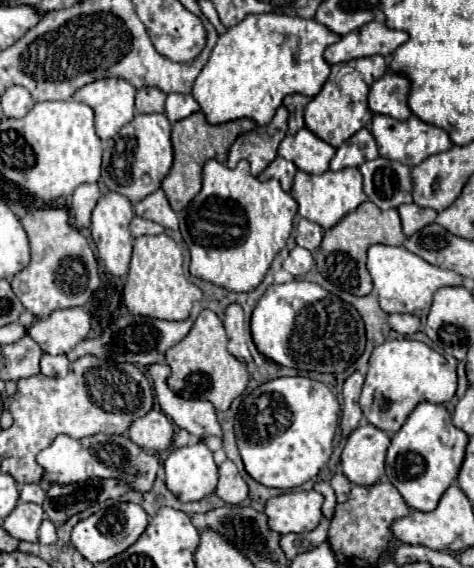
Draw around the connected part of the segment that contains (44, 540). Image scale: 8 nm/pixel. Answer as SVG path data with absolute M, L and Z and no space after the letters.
M44 520L42 526L40 526L40 538L38 538L38 542L40 542L42 546L48 546L48 544L54 544L56 540L58 540L58 538L56 538L56 528L54 528L54 524L48 522L48 520Z

